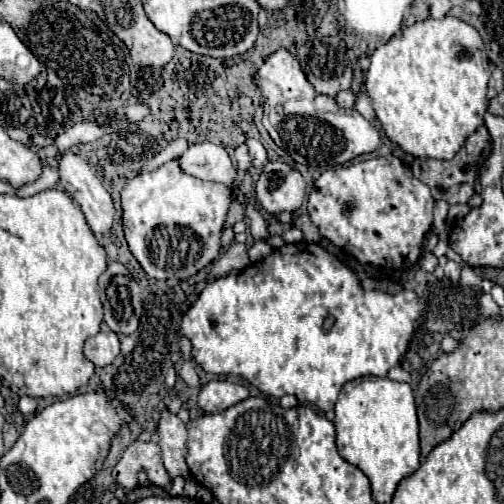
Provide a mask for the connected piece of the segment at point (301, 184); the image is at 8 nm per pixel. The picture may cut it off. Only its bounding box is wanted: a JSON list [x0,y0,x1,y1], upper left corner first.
[255,161,305,213]

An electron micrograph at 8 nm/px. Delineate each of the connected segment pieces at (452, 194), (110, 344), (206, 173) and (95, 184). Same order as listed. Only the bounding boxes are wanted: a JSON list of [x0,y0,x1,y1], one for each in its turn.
[[411,125,489,205],[85,329,119,367],[179,141,237,187],[57,153,113,237]]

